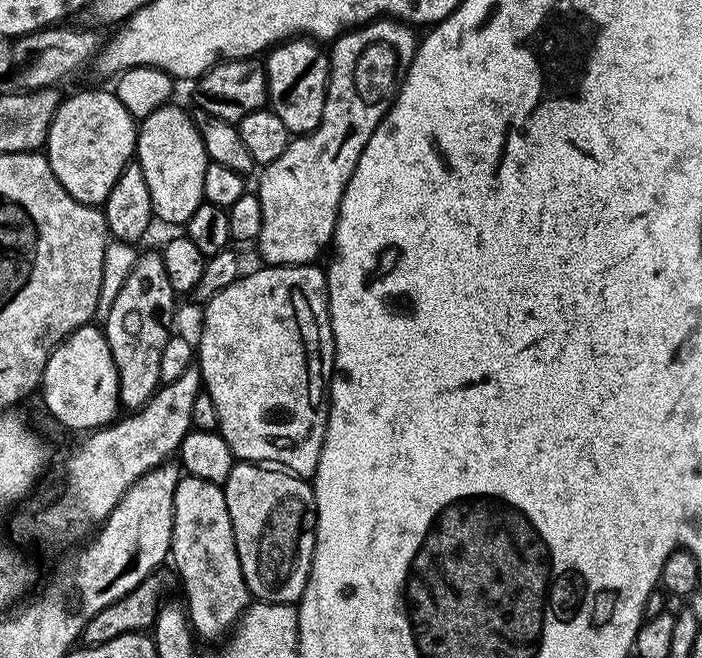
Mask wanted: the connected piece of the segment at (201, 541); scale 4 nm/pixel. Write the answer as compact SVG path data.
M181 475L178 490L174 490L174 534L170 564L176 567L180 575L180 584L184 587L183 603L193 633L197 637L205 636L208 640L219 641L250 603L246 578L238 562L234 526L230 522L230 510L226 510L226 498L221 485L206 482L206 478Z

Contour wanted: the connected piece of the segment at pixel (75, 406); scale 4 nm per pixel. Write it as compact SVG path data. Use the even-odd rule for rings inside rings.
M95 323L83 324L74 330L56 348L46 362L42 393L48 412L60 424L68 428L95 430L117 419L121 411L118 370L108 349L103 331Z

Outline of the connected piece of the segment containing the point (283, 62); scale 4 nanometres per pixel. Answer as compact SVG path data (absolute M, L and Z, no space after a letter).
M293 37L276 45L264 60L268 73L268 104L291 135L308 135L321 124L331 61L327 51L307 37Z

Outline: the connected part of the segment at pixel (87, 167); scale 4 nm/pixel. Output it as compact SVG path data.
M92 88L89 92L65 95L56 107L48 131L46 155L50 170L54 170L58 182L78 202L103 205L124 167L133 163L137 131L137 121L118 102L115 91Z

